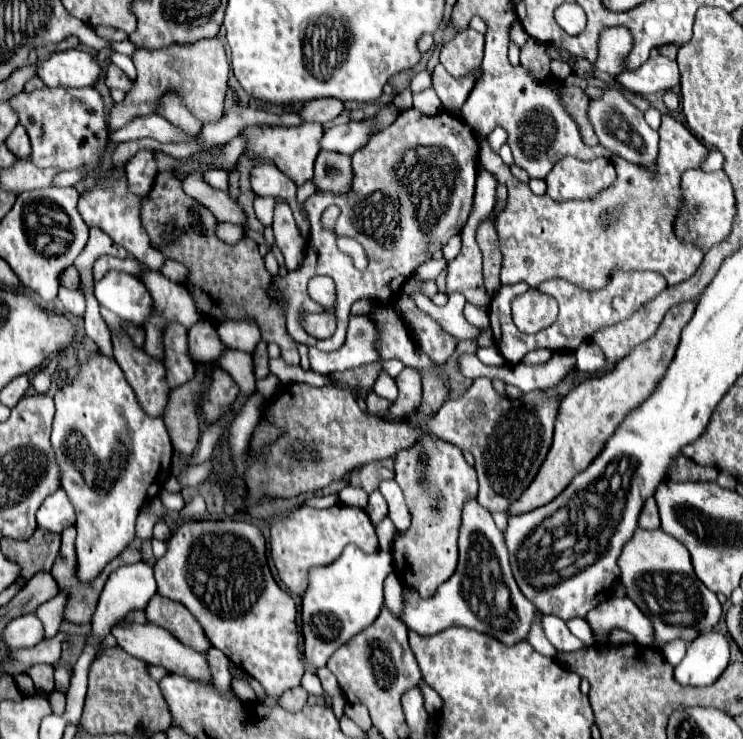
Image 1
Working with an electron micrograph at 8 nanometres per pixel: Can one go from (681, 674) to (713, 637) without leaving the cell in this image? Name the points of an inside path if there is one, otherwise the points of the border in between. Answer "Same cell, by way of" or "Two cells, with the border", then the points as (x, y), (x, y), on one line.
Same cell, by way of (698, 654)

